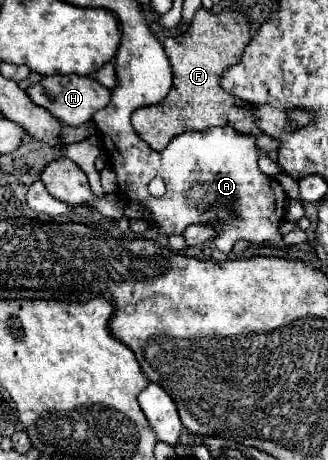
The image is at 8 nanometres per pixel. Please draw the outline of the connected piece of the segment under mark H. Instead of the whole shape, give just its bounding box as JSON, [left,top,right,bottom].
[27,74,111,126]

